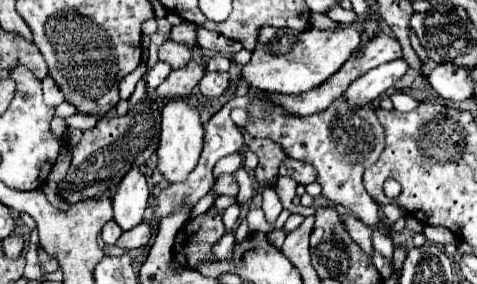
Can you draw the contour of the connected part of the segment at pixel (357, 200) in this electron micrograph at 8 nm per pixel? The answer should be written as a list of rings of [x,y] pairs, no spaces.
[[[337,98],[325,112],[313,114],[313,116],[283,116],[277,118],[277,122],[271,122],[271,112],[267,112],[267,106],[251,104],[246,110],[236,108],[233,110],[233,120],[241,124],[241,128],[253,138],[271,138],[273,142],[281,144],[289,158],[303,160],[311,164],[317,170],[317,182],[323,188],[323,196],[333,200],[335,204],[347,206],[355,216],[371,228],[371,240],[375,252],[385,256],[389,262],[393,260],[393,240],[389,226],[379,218],[379,206],[377,202],[365,192],[361,176],[373,160],[381,154],[381,148],[385,148],[385,134],[381,124],[377,122],[373,106],[361,106],[361,108],[349,108],[341,98]]]

